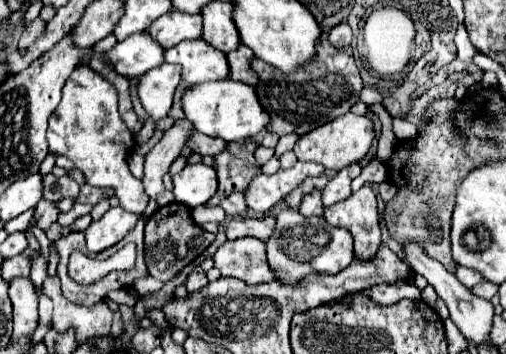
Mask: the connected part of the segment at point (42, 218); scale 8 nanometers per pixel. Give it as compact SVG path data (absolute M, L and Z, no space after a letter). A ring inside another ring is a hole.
M41 200L41 202L35 206L33 216L35 216L35 224L33 224L33 226L41 228L41 230L47 230L47 228L57 220L57 206L55 206L55 202Z

